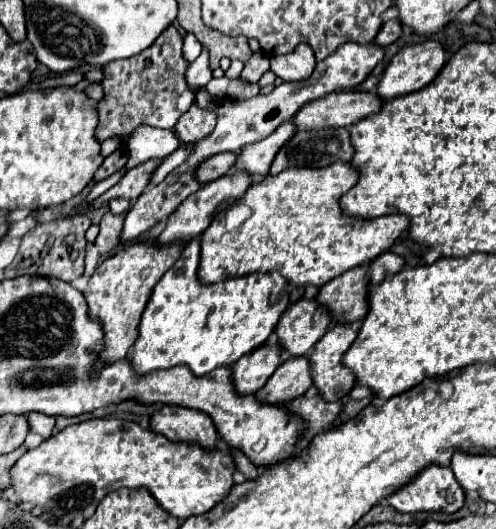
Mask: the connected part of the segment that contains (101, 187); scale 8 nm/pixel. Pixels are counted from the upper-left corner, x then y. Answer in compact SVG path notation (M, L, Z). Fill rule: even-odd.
M122 168L109 178L100 181L94 185L90 193L86 197L86 203L91 203L93 200L98 198L100 195L105 193L108 189L113 187L126 173L126 168Z

